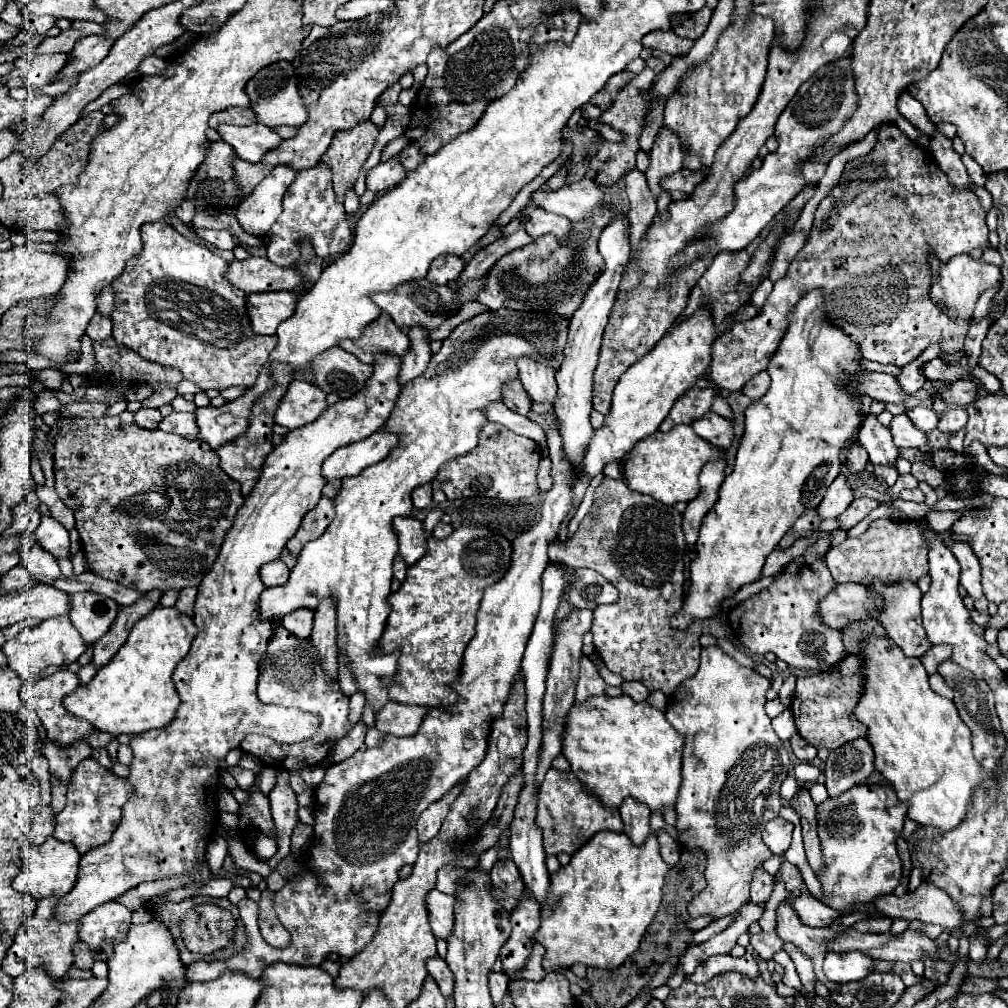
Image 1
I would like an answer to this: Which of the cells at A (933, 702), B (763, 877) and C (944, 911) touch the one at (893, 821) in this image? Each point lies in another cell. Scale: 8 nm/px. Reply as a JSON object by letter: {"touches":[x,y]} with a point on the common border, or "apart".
{"A":{"touches":[900,799]},"B":"apart","C":{"touches":[882,895]}}

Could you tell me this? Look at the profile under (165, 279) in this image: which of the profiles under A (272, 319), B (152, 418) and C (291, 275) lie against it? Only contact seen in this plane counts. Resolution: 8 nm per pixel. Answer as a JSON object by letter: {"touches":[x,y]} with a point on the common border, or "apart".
{"A":{"touches":[250,321]},"B":"apart","C":{"touches":[232,283]}}

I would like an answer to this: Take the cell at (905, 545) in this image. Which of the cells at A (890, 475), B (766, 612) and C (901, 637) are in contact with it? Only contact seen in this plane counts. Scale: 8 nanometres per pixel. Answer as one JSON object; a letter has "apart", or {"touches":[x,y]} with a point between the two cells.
{"A":"apart","B":{"touches":[827,568]},"C":{"touches":[891,581]}}

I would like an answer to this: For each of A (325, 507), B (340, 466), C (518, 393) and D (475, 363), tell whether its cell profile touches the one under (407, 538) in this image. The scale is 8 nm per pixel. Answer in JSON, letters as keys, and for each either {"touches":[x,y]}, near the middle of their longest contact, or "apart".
{"A":"apart","B":"apart","C":"apart","D":{"touches":[395,532]}}

